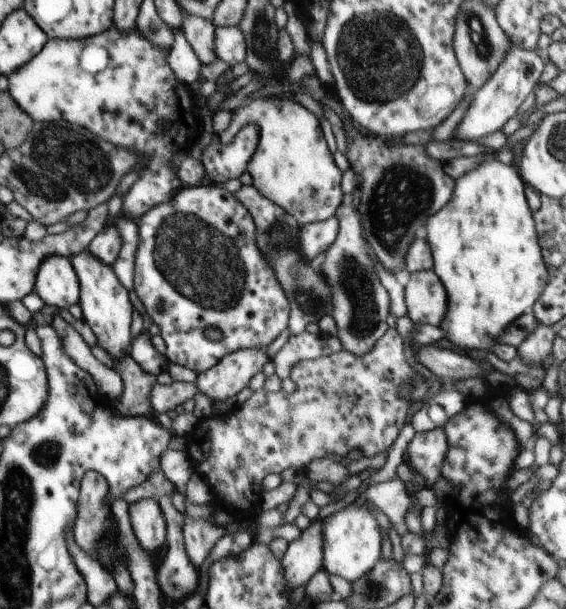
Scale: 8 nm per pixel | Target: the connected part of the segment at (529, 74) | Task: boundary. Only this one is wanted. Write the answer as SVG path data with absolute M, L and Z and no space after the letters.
M512 44L493 76L481 88L475 90L472 104L456 128L451 141L472 141L501 130L509 118L517 116L517 110L525 102L527 95L537 88L545 65L535 49L527 50Z

